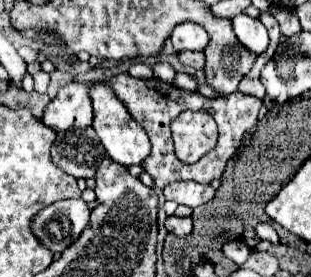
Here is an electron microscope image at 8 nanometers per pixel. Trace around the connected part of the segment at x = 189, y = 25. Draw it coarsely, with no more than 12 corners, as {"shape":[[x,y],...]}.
{"shape":[[181,22],[171,34],[175,52],[205,50],[207,30]]}

